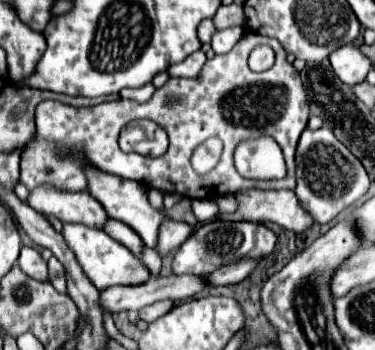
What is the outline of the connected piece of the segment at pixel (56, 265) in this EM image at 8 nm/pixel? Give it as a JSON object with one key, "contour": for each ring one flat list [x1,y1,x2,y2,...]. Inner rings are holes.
{"contour":[[51,257,47,265,49,265,49,281,51,281,51,285,53,285,59,293,65,293,65,291,67,291,67,279,65,279,63,265,61,265,55,257]]}

